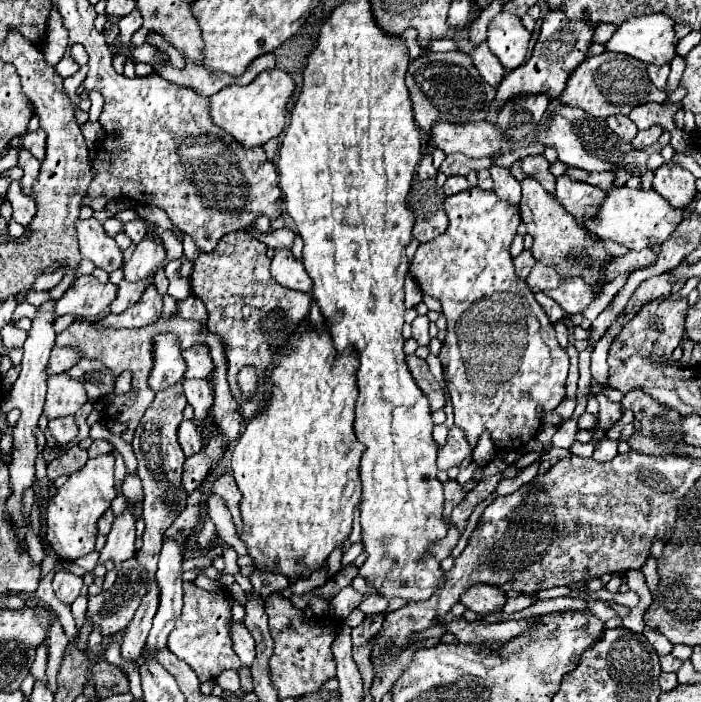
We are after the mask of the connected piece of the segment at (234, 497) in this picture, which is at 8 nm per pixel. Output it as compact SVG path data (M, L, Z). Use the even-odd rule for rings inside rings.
M229 472L223 474L223 476L219 476L219 478L213 482L213 492L219 494L219 496L225 500L225 504L227 504L231 516L233 516L233 522L235 522L235 526L237 526L237 534L241 536L241 532L243 532L243 520L241 520L241 512L239 512L241 492L239 492L233 476L231 476Z

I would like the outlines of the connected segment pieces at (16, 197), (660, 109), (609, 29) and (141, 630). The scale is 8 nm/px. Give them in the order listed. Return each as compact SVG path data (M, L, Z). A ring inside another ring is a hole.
M11 182L9 190L7 190L7 200L13 204L13 220L27 226L33 220L35 212L37 212L37 208L33 204L33 198L25 196L21 192L19 182Z
M647 102L647 104L641 104L637 108L631 110L629 118L635 122L635 126L639 130L647 130L651 126L659 126L659 128L665 128L665 130L673 130L675 124L673 124L673 116L675 112L679 110L679 104L657 104L657 102Z
M599 24L597 28L595 28L595 42L597 44L605 44L605 42L609 42L611 40L611 36L615 34L615 26L613 24Z
M153 582L149 586L149 592L145 594L145 598L141 600L133 620L125 628L123 644L121 644L121 654L125 660L135 660L137 656L141 656L153 616L157 612L157 604L159 604L159 586L157 586L157 582Z

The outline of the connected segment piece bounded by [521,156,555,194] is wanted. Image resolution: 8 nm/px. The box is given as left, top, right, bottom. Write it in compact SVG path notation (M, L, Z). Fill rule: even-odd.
M529 156L521 160L521 170L525 176L535 178L549 194L555 192L555 176L549 172L549 164L545 156Z

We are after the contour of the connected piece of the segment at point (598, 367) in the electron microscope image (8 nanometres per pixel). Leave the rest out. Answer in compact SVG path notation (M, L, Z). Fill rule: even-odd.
M603 336L591 354L593 380L603 388L609 388L609 384L607 384L607 378L609 378L607 376L607 352L609 352L609 340L605 340L605 336Z

